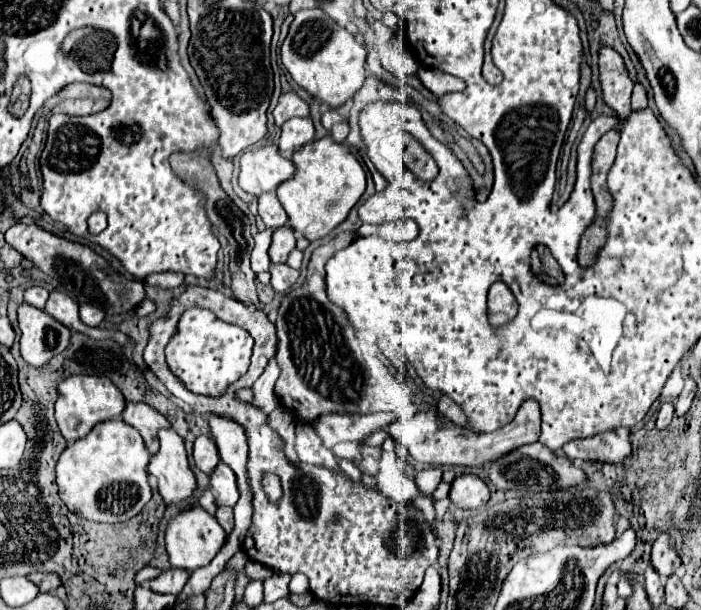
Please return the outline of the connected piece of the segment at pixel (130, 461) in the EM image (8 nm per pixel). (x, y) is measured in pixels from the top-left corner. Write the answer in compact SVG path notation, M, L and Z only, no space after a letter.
M110 419L104 423L98 423L96 429L92 429L86 437L80 441L70 443L56 465L56 485L60 487L60 499L66 503L66 507L76 513L82 519L96 521L96 523L122 523L132 519L142 511L142 507L150 501L150 485L148 485L148 461L150 453L136 429L126 425L122 419Z

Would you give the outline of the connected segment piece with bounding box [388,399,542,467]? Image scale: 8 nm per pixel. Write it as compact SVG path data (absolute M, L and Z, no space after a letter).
M526 399L524 405L520 405L514 421L510 421L508 425L504 425L498 431L492 433L472 433L464 427L452 425L452 421L448 421L446 417L440 417L438 411L422 411L416 413L410 421L394 421L388 431L390 437L394 441L398 441L400 445L404 445L408 449L408 453L424 463L424 465L460 465L460 467L488 467L494 461L498 461L500 457L508 455L512 449L518 449L522 445L534 443L540 437L540 423L542 423L542 415L540 415L540 403L536 403L534 399Z

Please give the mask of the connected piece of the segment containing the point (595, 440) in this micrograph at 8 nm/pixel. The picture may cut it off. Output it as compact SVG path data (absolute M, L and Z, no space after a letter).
M614 429L608 433L600 433L598 437L574 439L564 445L564 453L570 459L580 461L602 461L602 463L620 463L624 461L632 447L628 439L628 429Z

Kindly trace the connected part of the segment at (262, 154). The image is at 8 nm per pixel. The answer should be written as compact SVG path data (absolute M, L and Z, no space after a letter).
M264 145L244 151L240 155L238 183L246 193L260 197L262 193L276 191L276 187L294 175L292 161L278 155L278 147Z

